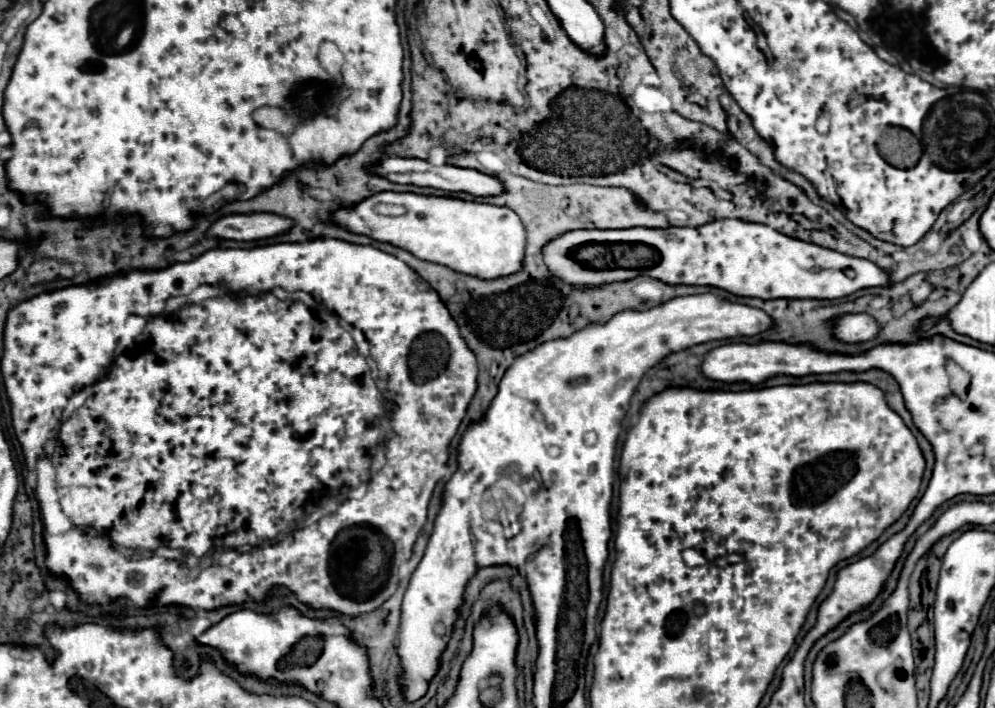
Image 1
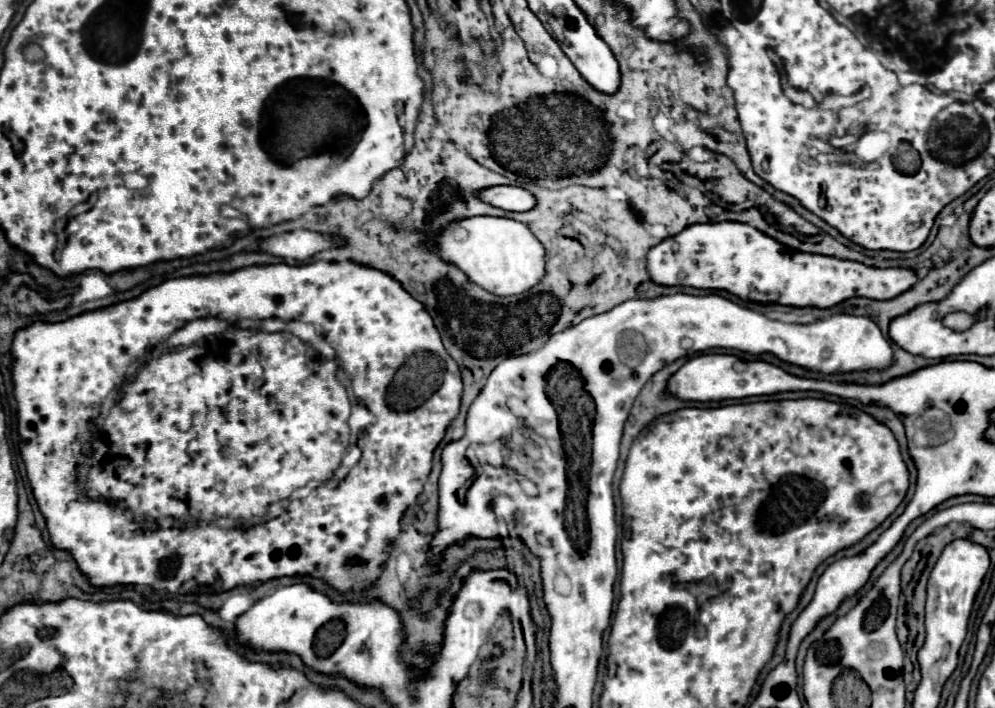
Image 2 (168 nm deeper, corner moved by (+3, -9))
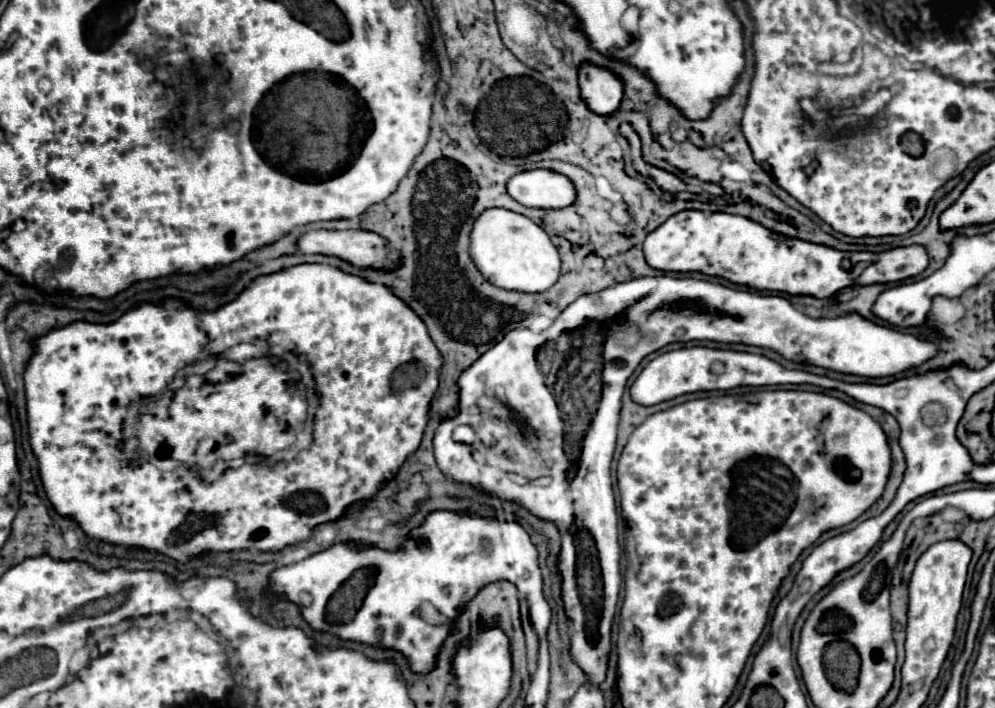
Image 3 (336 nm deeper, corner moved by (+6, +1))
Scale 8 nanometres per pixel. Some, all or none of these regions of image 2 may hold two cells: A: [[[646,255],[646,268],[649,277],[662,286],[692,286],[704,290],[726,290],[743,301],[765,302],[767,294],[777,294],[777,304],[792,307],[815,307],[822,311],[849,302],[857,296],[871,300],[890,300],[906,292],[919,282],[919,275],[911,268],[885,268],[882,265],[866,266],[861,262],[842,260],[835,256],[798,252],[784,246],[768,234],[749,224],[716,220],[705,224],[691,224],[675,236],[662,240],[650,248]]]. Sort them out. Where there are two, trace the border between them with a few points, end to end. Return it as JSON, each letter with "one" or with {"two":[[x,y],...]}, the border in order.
{"A":"one"}

